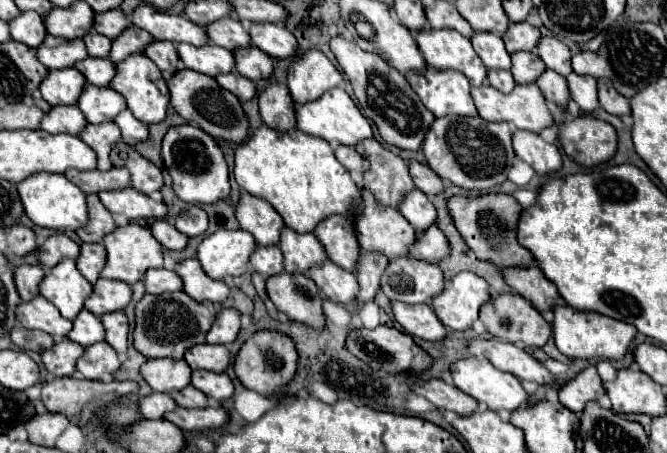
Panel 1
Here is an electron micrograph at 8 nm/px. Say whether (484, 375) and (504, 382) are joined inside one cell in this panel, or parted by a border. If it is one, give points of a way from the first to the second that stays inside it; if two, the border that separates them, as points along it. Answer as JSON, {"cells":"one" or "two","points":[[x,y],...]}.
{"cells":"one","points":[[494,384]]}

